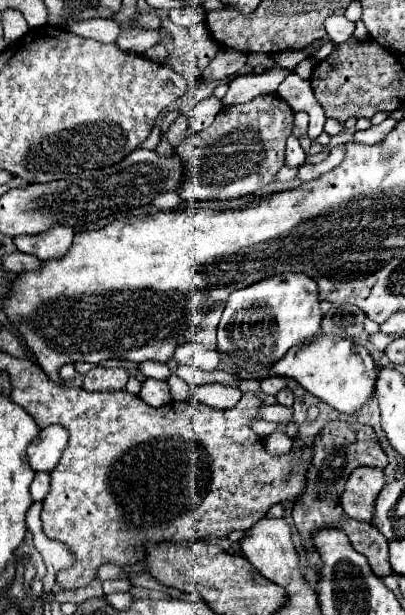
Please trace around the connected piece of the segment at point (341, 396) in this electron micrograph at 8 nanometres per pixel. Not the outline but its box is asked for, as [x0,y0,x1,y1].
[273,335,377,415]

